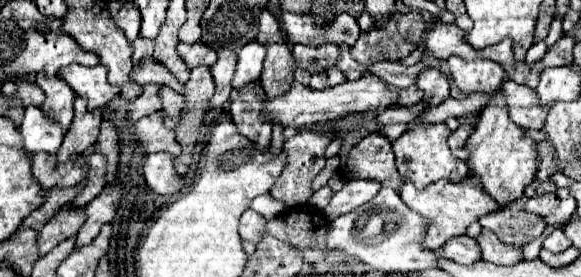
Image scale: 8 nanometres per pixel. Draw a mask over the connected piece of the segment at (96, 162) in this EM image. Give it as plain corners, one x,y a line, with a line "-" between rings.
92,154
92,156
86,156
86,166
88,166
88,172
86,172
86,184
82,186
80,194
76,194
76,198
68,204
70,208
82,208
86,206
92,198
96,198
102,188
106,186
106,180
104,180
104,174
106,174
106,160
104,156
98,156
98,154

